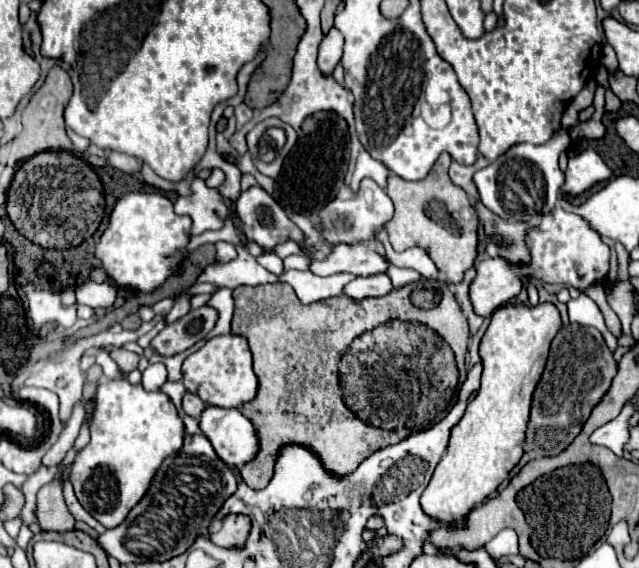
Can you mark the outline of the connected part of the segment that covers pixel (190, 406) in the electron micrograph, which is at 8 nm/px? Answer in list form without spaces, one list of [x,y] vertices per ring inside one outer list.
[[[185,393],[185,395],[183,395],[183,411],[185,411],[187,415],[199,417],[203,409],[205,409],[205,403],[203,403],[197,395],[193,395],[193,393]]]

